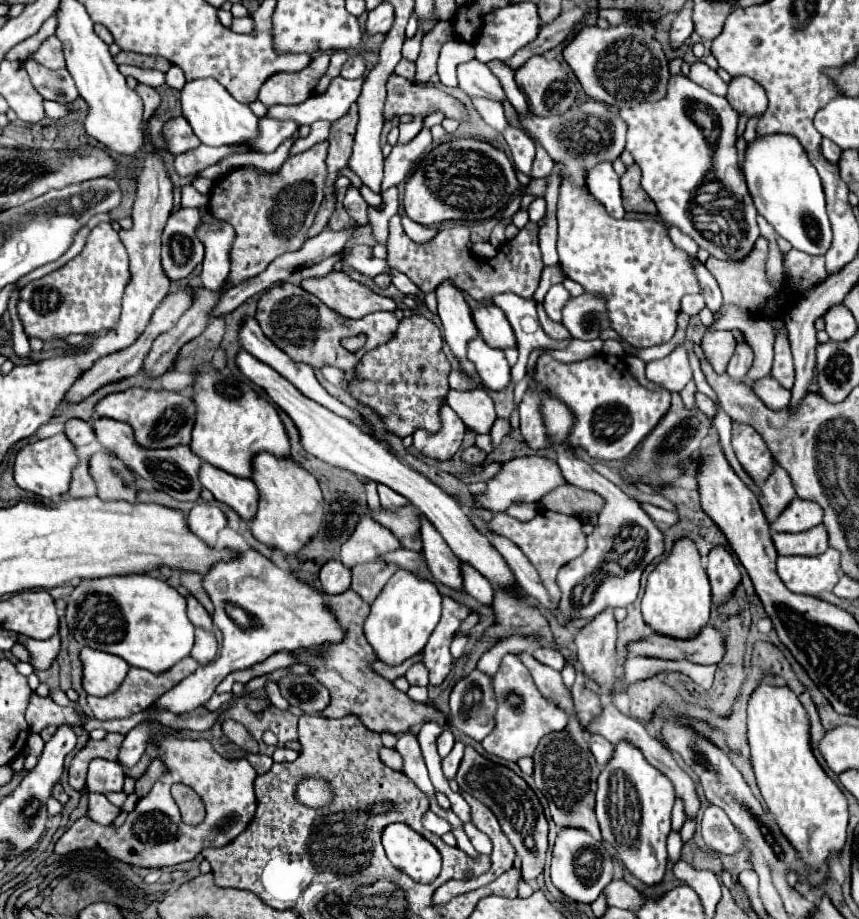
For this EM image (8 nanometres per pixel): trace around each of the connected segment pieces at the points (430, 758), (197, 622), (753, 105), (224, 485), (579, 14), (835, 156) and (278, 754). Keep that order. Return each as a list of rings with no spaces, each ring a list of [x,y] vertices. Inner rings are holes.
[[[426,722],[420,732],[418,732],[418,742],[420,742],[420,748],[422,748],[422,756],[426,760],[426,766],[428,766],[428,774],[430,774],[430,780],[436,788],[436,792],[442,792],[442,794],[450,794],[450,786],[448,782],[444,780],[442,776],[442,768],[440,768],[440,756],[436,752],[436,740],[438,736],[442,734],[442,728],[436,724],[436,722]]]
[[[188,594],[188,596],[186,596],[186,602],[188,602],[186,612],[188,612],[190,622],[192,622],[194,626],[198,626],[198,628],[204,628],[204,630],[214,632],[216,628],[214,628],[214,624],[212,624],[210,614],[204,610],[204,606],[202,606],[196,598],[192,598],[192,594]]]
[[[746,76],[732,78],[732,82],[728,84],[726,100],[732,104],[738,116],[746,116],[748,120],[754,116],[762,116],[768,104],[764,88],[760,88],[760,84]]]
[[[208,462],[200,466],[198,478],[202,486],[208,488],[218,502],[224,502],[230,508],[234,508],[246,522],[252,520],[258,508],[258,490],[252,480],[232,476]]]
[[[572,8],[572,10],[562,10],[560,16],[552,22],[552,24],[542,24],[538,38],[532,44],[526,44],[524,48],[520,48],[520,52],[516,52],[516,56],[512,56],[510,60],[506,60],[504,64],[512,70],[518,70],[528,58],[532,58],[534,54],[544,54],[548,50],[552,50],[554,46],[562,44],[568,34],[572,34],[574,26],[584,18],[584,10],[582,8]]]
[[[824,138],[824,140],[822,140],[822,154],[824,154],[830,162],[838,162],[838,160],[840,160],[840,154],[842,154],[842,148],[836,146],[832,140]]]
[[[276,748],[274,754],[272,754],[274,762],[294,762],[296,758],[298,758],[298,754],[290,748]]]

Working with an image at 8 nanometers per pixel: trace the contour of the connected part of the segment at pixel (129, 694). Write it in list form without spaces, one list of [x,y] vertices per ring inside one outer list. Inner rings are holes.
[[[186,656],[184,660],[180,660],[180,664],[174,664],[172,670],[162,672],[160,676],[154,676],[152,672],[144,672],[142,668],[130,668],[126,680],[122,682],[118,692],[112,692],[108,696],[88,696],[88,706],[94,712],[94,718],[98,720],[112,720],[112,718],[128,718],[136,712],[142,712],[146,708],[150,708],[164,692],[168,692],[170,688],[174,688],[180,680],[184,680],[188,674],[192,674],[198,668],[196,660],[192,660],[192,656]]]

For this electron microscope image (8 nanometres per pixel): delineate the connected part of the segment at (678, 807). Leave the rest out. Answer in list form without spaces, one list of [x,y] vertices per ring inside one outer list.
[[[676,800],[674,804],[674,810],[672,810],[672,830],[680,830],[682,824],[684,824],[686,816],[684,816],[684,808],[682,808],[682,802]]]

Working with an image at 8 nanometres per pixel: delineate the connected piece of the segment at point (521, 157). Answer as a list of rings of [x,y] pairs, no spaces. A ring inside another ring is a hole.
[[[506,126],[502,136],[512,150],[512,162],[516,170],[522,174],[530,174],[530,168],[534,162],[534,142],[528,136],[524,136],[522,130],[512,126]]]

